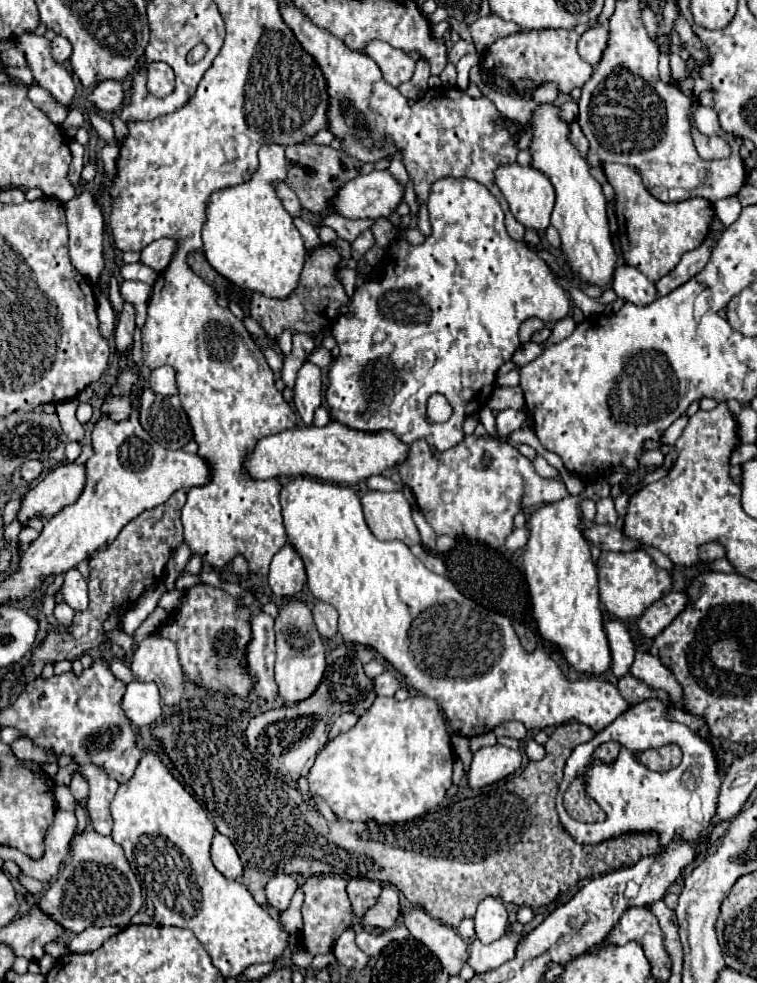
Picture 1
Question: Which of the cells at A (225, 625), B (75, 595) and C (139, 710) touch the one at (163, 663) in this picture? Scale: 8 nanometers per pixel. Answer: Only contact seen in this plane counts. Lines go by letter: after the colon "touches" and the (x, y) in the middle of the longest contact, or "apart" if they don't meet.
A: touches (176, 649)
B: apart
C: touches (157, 688)

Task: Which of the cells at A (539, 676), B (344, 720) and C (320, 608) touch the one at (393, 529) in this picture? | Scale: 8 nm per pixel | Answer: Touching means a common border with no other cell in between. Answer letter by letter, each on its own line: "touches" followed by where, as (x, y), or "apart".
A: touches (370, 529)
B: apart
C: apart

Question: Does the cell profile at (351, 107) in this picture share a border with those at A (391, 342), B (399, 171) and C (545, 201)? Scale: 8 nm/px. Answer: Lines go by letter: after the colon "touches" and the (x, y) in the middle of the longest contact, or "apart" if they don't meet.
A: touches (485, 188)
B: touches (403, 163)
C: touches (504, 196)

